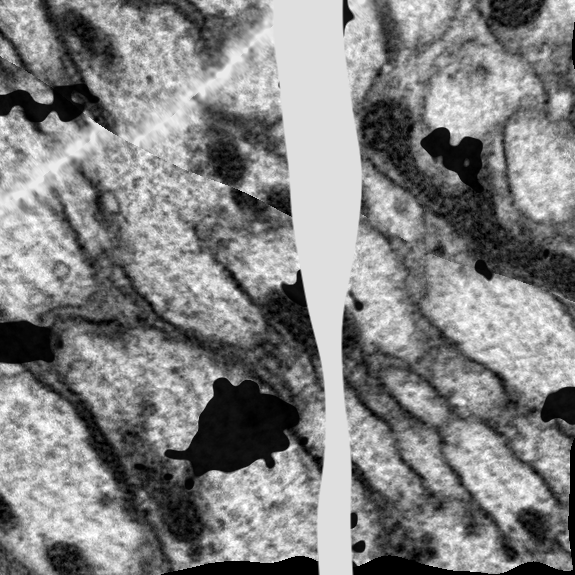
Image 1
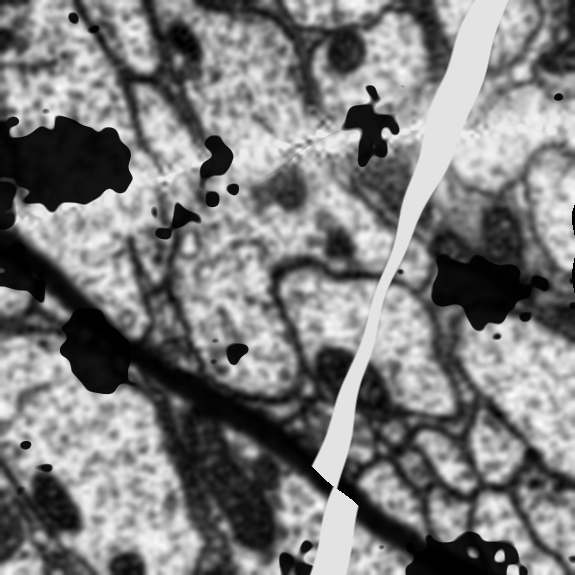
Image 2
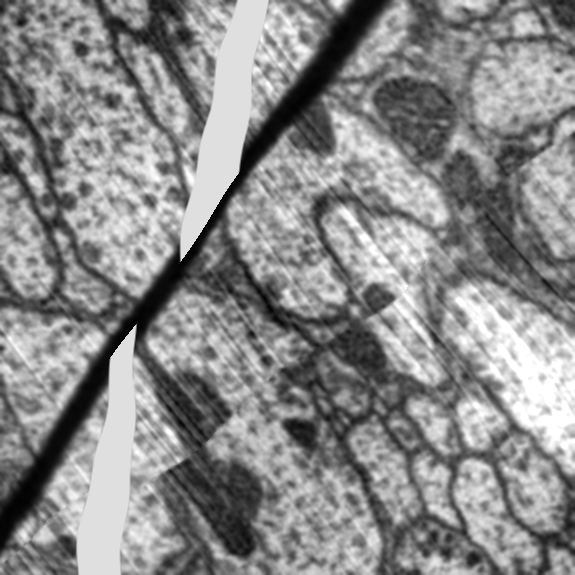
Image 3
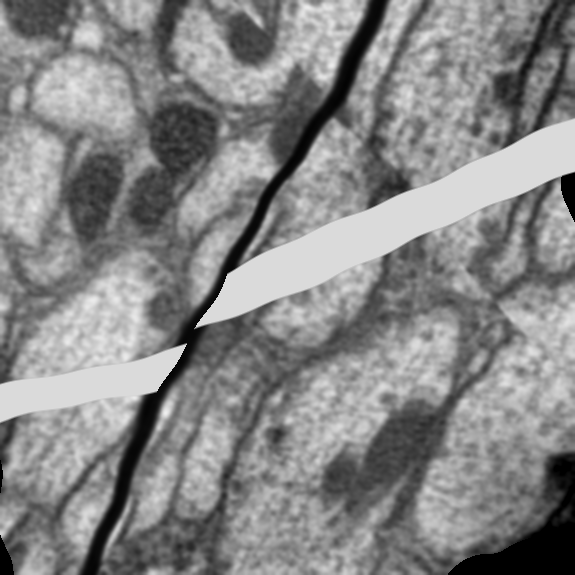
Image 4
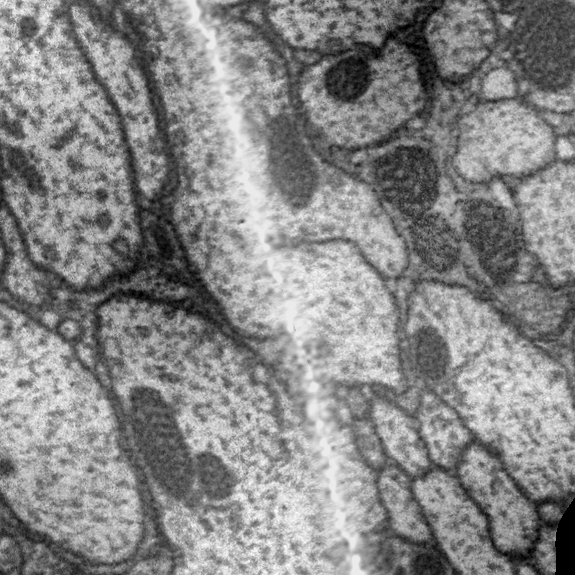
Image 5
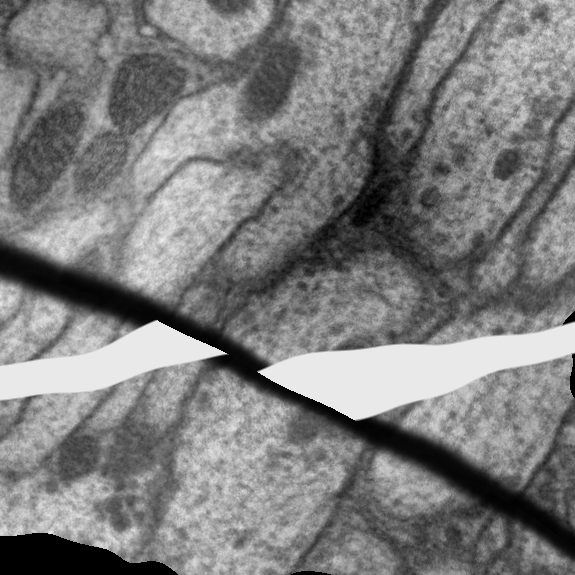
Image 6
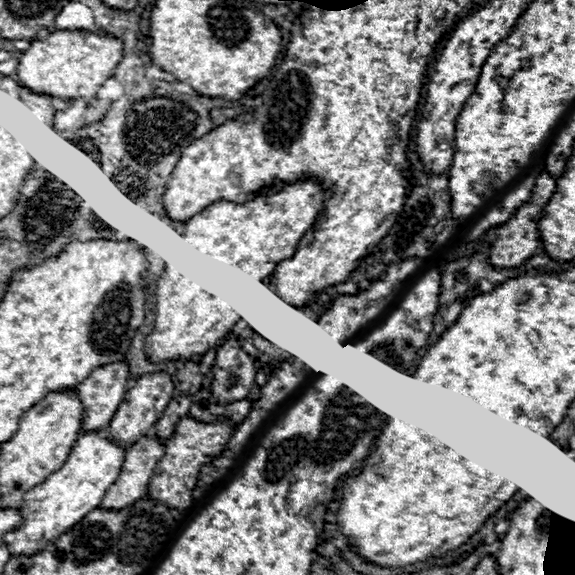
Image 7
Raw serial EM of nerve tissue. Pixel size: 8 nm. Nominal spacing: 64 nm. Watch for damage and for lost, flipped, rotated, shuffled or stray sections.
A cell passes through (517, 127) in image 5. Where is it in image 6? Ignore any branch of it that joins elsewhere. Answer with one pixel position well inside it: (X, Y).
(61, 30)

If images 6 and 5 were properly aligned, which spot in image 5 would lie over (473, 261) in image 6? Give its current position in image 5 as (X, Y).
(47, 271)

